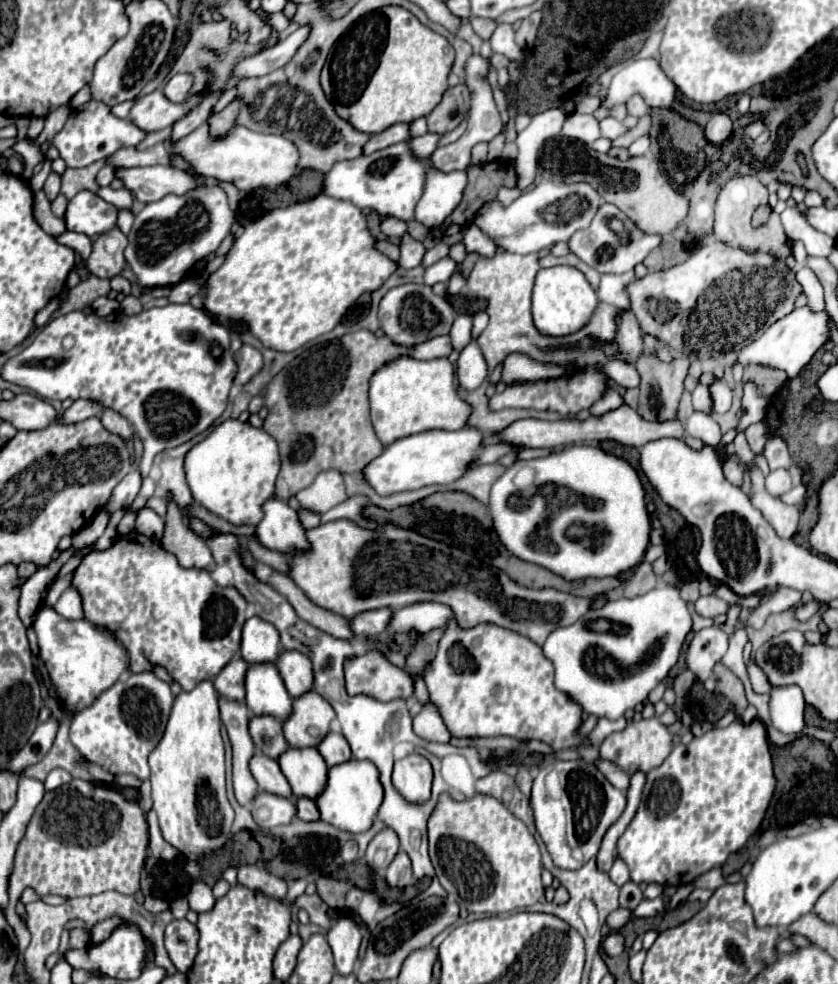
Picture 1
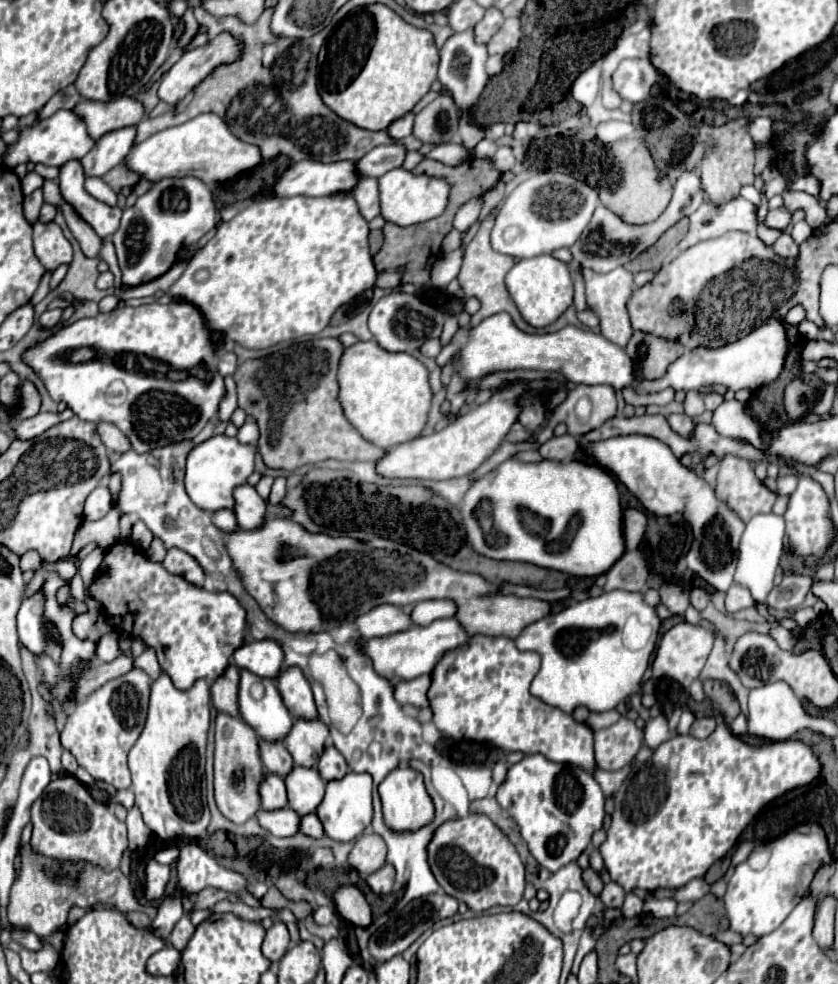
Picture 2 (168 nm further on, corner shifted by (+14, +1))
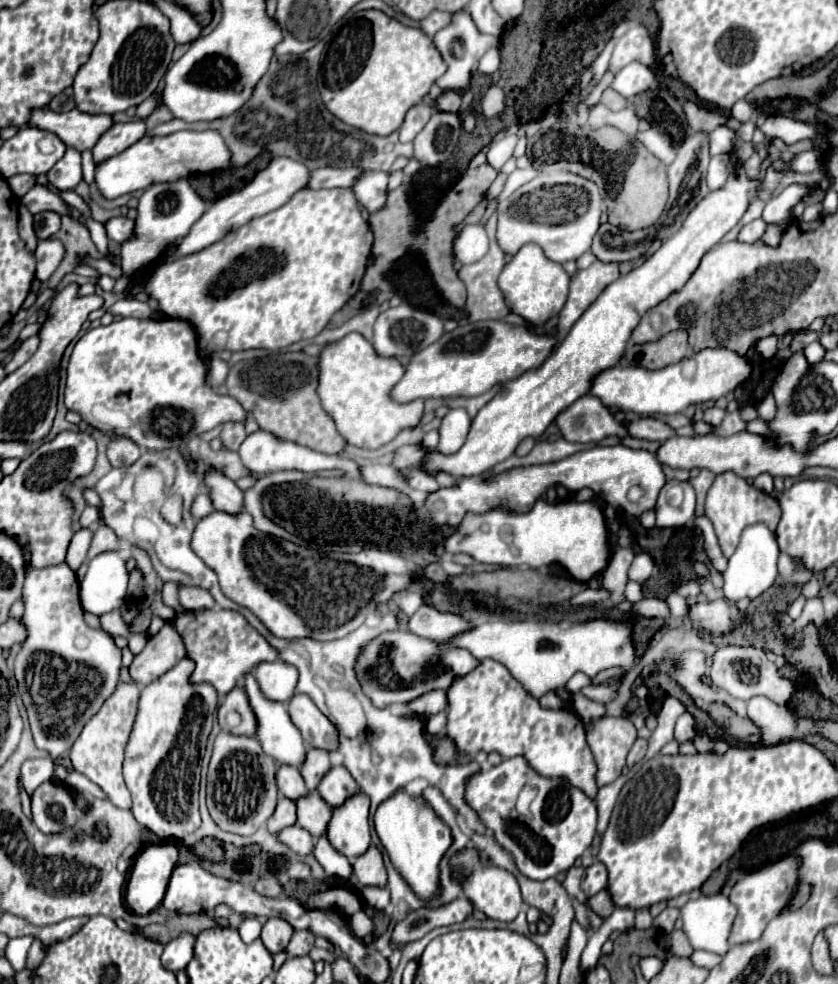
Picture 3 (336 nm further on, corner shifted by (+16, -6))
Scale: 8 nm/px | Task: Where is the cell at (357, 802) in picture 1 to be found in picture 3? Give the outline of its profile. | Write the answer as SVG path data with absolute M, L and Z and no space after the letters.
M358 792L350 796L344 804L332 808L326 836L330 844L348 860L364 854L370 846L368 806L370 798L364 792Z

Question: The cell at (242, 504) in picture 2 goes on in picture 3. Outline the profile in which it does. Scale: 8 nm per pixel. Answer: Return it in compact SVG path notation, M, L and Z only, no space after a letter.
M212 466L202 470L202 476L216 510L232 516L244 512L244 492L228 476L214 470Z

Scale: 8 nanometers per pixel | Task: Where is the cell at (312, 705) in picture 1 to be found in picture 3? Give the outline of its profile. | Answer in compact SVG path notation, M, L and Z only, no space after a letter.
M320 748L306 750L306 758L300 766L300 774L302 774L308 790L314 790L318 786L320 778L328 772L328 768L330 768L330 758L328 758L326 750L320 750Z

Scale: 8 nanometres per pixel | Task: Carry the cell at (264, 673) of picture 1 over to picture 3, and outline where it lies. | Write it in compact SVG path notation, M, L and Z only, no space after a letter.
M248 672L244 676L244 690L248 694L248 700L250 700L250 706L256 714L256 738L260 740L264 752L268 756L272 756L278 764L292 764L292 766L300 766L300 762L304 762L304 750L306 750L306 744L300 736L300 732L296 730L296 726L292 724L290 716L288 716L288 706L284 702L272 702L268 700L260 688L258 688L258 682L254 678L252 672Z

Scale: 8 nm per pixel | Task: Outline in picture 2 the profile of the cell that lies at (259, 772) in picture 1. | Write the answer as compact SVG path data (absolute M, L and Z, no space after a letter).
M268 775L260 785L260 797L262 797L262 809L264 811L276 811L284 809L286 803L286 785L284 779L278 775Z

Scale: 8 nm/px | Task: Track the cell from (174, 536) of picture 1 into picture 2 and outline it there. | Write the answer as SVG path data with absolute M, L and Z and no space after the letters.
M170 549L166 553L166 559L164 559L162 565L172 575L180 575L180 577L184 577L188 583L192 583L196 587L204 585L204 571L202 571L202 567L196 563L196 559L192 559L190 555L186 555L180 549Z

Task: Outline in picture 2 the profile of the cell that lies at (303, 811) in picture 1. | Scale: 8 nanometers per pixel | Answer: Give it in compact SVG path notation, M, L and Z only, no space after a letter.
M310 813L310 815L304 815L302 817L302 823L300 823L300 831L312 839L322 839L324 837L324 829L322 829L322 823L320 819Z

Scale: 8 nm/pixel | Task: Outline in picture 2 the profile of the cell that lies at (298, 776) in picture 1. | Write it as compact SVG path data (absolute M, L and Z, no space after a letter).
M294 767L290 775L284 777L288 789L288 807L294 809L300 817L308 813L316 813L318 803L324 799L326 783L318 775L316 769Z

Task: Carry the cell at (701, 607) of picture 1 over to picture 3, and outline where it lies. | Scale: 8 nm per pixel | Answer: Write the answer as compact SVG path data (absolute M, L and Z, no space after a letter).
M644 598L634 604L634 610L644 618L666 618L670 614L670 608L662 598Z

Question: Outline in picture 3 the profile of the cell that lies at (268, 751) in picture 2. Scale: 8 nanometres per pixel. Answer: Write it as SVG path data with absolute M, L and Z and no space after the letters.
M288 764L278 766L276 784L278 784L278 792L286 798L292 798L292 800L296 800L308 792L304 778L296 766L288 766Z

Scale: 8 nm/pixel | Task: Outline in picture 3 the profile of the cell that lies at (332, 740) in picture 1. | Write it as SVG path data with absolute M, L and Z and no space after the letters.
M332 766L320 780L318 792L330 806L340 806L340 802L358 792L358 786L344 766Z

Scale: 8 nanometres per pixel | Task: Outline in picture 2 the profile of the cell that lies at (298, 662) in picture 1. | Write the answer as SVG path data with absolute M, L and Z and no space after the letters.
M298 667L284 669L278 675L276 685L294 719L318 719L310 683Z

